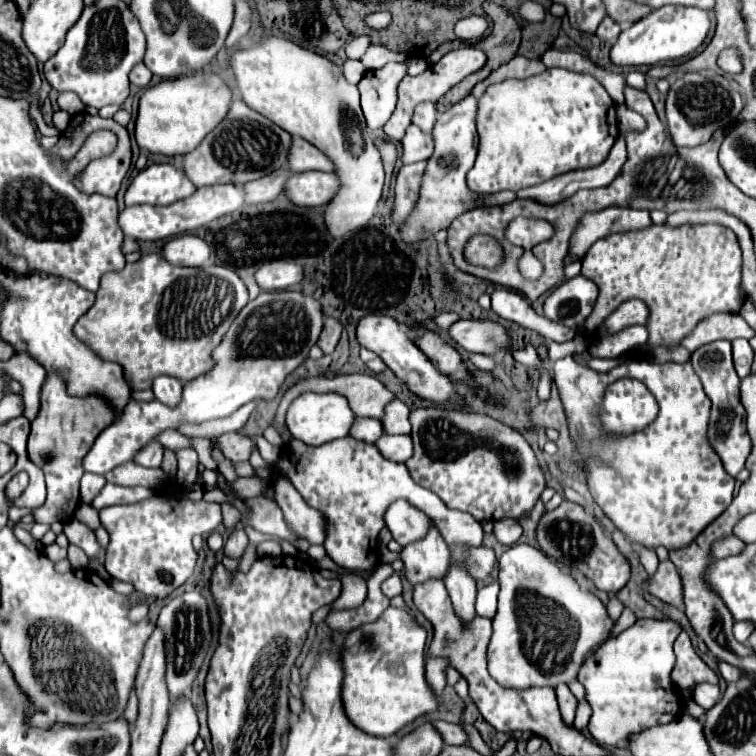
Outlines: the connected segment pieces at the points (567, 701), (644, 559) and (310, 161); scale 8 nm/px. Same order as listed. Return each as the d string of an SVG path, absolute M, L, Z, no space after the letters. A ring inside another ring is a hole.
M556 685L556 697L558 697L558 705L560 705L560 713L562 713L562 721L572 727L574 723L574 711L576 711L576 697L570 693L568 685Z
M640 545L640 547L638 547L638 555L640 555L640 563L642 563L644 569L648 571L648 575L654 575L654 571L656 571L656 567L658 567L658 557L656 557L656 553L654 553L650 547Z
M294 137L292 153L288 157L290 171L332 171L334 163L314 145L302 137Z

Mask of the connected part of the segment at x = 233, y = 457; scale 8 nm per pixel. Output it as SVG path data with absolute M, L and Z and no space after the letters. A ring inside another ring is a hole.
M224 433L216 439L216 445L228 461L248 461L254 447L254 443L242 433Z

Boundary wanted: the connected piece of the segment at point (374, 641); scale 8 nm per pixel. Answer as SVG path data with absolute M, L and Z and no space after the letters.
M388 607L374 623L352 629L344 639L344 707L348 719L378 737L392 737L422 715L438 711L438 695L426 681L426 629L402 609Z

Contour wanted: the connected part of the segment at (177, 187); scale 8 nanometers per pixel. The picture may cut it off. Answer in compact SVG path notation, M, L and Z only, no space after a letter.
M154 163L142 169L126 189L126 205L170 205L186 199L196 191L196 185L180 167L170 163Z

